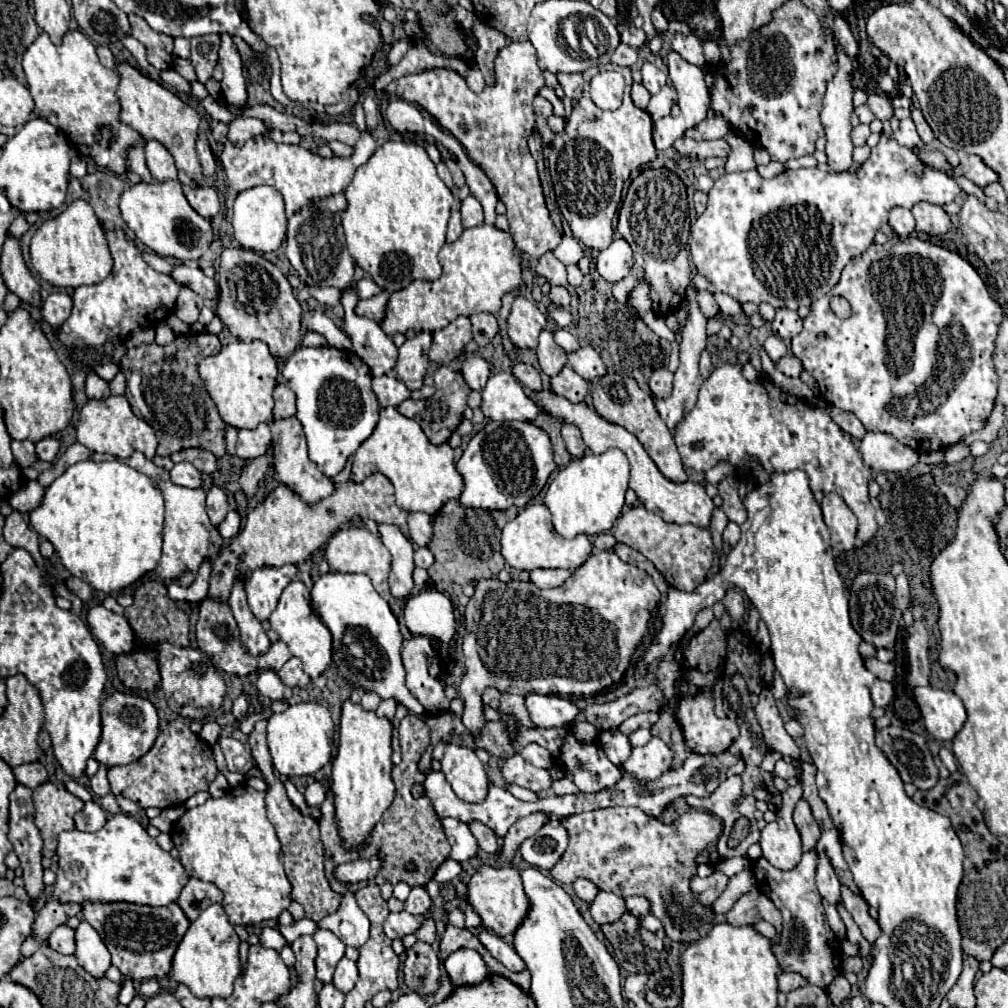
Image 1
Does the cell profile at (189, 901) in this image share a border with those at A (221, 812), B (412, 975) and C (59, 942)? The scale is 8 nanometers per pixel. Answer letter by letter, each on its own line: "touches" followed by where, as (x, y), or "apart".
A: touches (211, 883)
B: apart
C: apart

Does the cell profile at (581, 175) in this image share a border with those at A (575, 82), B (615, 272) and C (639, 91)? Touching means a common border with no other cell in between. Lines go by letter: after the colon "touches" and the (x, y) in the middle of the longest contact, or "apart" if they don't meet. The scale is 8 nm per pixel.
A: touches (582, 92)
B: touches (606, 247)
C: touches (633, 101)

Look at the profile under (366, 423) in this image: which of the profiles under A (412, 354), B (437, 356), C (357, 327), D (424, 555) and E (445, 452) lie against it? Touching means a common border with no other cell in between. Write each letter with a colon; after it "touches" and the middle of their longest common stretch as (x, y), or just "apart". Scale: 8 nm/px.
A: apart
B: apart
C: touches (363, 361)
D: apart
E: touches (371, 433)

